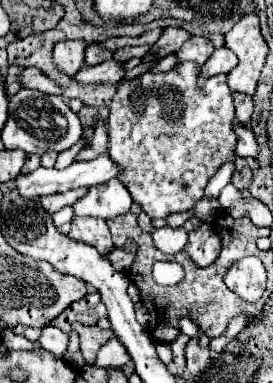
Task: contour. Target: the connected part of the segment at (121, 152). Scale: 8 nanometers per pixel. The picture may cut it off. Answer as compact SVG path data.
M183 63L169 73L143 73L131 81L123 81L109 107L107 133L109 155L115 165L121 167L119 181L129 189L133 201L139 201L143 211L151 219L167 219L171 213L191 211L203 197L207 181L215 171L229 161L235 161L235 105L225 75L215 75L207 81L203 91L195 89L199 67L195 63Z

